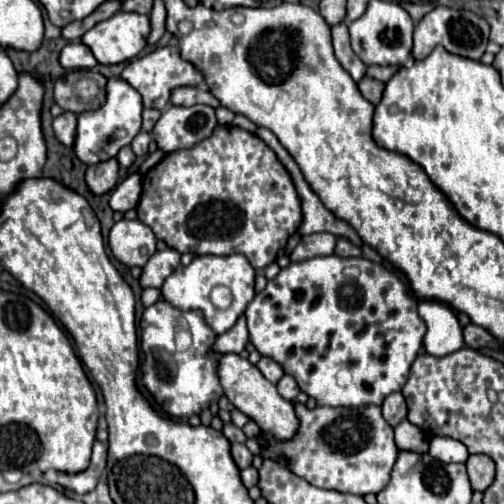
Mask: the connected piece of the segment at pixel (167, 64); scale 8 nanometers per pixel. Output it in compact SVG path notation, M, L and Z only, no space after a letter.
M174 45L158 47L156 51L148 53L146 57L138 57L138 59L130 61L126 65L126 69L122 71L122 79L126 83L130 83L142 95L144 107L152 107L152 109L160 109L160 111L170 103L170 95L174 89L196 87L202 83L202 75L198 75L198 71L180 57L180 53Z

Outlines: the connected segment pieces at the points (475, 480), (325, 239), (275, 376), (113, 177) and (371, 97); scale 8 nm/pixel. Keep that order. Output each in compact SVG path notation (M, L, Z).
M470 455L466 469L474 491L486 491L486 487L494 481L494 461L486 455Z
M332 233L304 235L302 241L296 245L296 249L290 253L290 261L312 259L312 257L318 257L318 255L332 255L334 245L336 245L336 237Z
M262 357L256 367L258 367L260 373L262 373L270 383L274 383L274 385L276 385L276 383L282 379L282 375L284 375L282 367L280 367L278 363L274 363L272 359L268 359L268 357Z
M110 159L106 163L96 163L86 171L86 183L94 195L110 193L118 183L118 161Z
M364 77L362 81L358 81L358 89L360 89L364 99L368 99L372 105L376 105L382 99L384 83L376 81L376 79L370 79L370 77Z

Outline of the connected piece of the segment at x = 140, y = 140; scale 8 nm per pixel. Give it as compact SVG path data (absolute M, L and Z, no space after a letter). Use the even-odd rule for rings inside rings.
M140 131L140 133L134 137L134 141L130 143L130 147L132 147L132 151L136 153L136 157L144 157L144 155L148 153L150 141L152 141L150 133L144 133L144 131Z

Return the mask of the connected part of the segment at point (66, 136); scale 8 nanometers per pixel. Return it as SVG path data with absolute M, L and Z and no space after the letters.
M62 113L54 119L54 133L60 143L72 147L74 145L74 131L76 131L76 115L74 113Z

